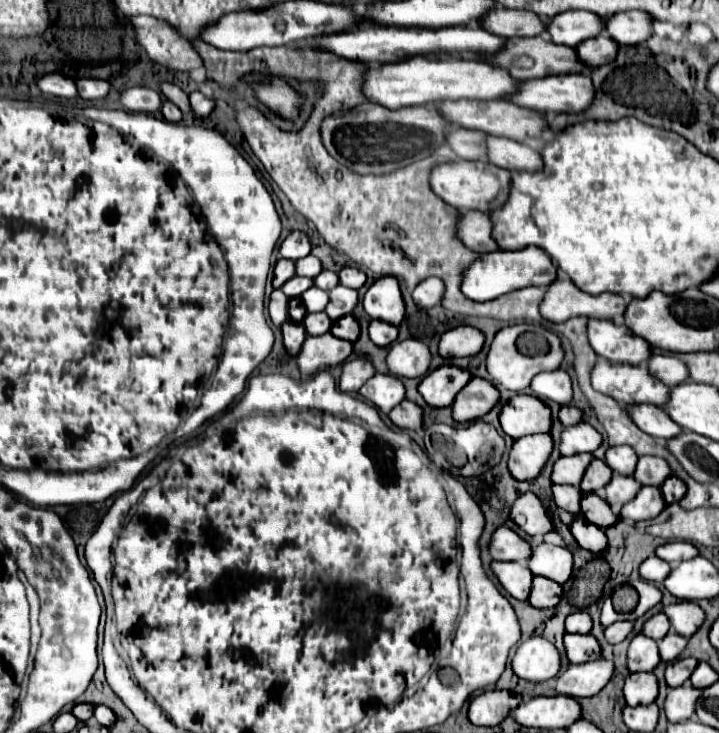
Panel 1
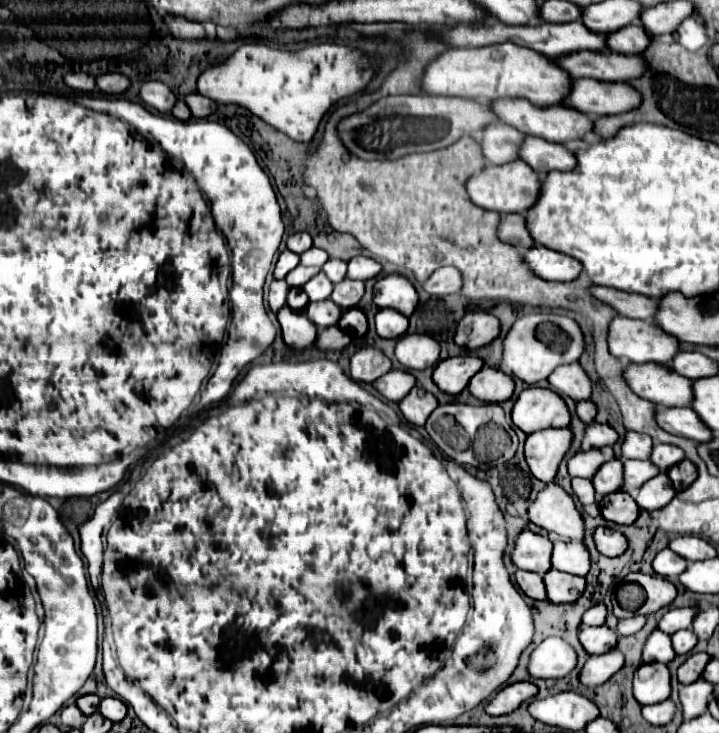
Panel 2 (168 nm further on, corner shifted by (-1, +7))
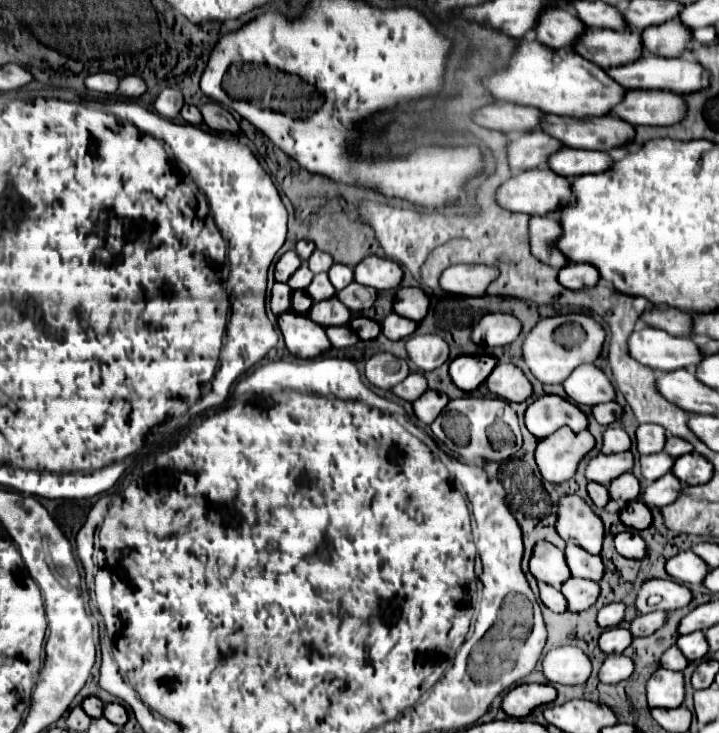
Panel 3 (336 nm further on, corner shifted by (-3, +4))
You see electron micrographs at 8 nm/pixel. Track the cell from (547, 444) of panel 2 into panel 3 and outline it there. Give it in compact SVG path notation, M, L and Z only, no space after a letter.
M560 428L558 432L538 440L534 458L544 480L560 484L574 476L578 462L592 450L594 438L588 430L574 434L570 428Z

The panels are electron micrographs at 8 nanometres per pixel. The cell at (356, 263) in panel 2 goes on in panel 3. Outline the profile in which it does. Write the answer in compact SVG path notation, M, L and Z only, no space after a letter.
M368 256L354 268L354 280L358 284L372 286L376 290L388 290L400 284L402 268L390 258Z

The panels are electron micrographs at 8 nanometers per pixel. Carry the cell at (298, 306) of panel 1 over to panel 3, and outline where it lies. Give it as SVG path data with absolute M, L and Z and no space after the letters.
M306 290L292 292L292 310L300 312L300 314L306 314L310 306L312 306L312 298L308 296L308 292L306 292Z

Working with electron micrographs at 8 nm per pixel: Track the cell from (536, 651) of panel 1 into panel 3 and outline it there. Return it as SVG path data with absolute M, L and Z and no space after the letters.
M560 646L544 656L542 672L552 684L584 684L592 672L592 664L580 648Z

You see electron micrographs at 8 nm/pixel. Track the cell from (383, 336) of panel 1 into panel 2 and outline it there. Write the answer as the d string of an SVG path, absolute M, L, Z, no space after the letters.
M380 309L376 313L376 331L384 339L402 337L408 329L408 319L394 309Z

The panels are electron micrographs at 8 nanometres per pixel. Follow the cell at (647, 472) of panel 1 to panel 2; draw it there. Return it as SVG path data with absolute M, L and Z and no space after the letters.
M658 443L654 445L654 451L652 451L652 457L650 457L662 473L666 473L666 469L678 461L684 459L684 453L682 449L678 449L676 445L664 445L664 443Z

